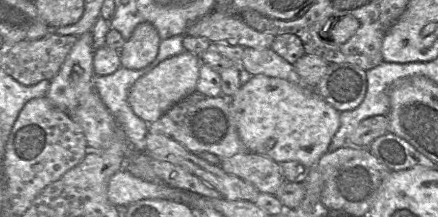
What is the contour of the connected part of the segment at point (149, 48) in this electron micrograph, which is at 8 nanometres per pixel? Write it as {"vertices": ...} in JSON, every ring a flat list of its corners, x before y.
{"vertices":[[151,23,138,24,120,51,121,67,138,70,148,66,156,59,160,43,158,31]]}

